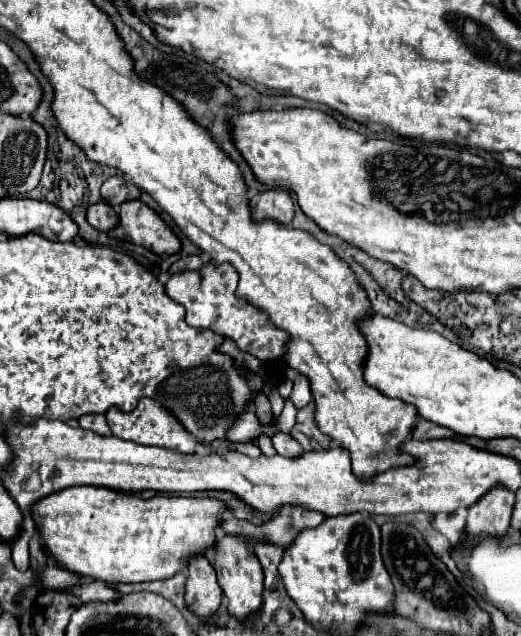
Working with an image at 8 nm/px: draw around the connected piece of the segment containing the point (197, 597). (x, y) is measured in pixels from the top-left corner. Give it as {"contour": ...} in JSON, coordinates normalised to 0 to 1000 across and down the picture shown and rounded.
{"contour":[[[395,874],[365,877],[369,899],[361,899],[357,912],[357,950],[361,956],[388,975],[403,972],[422,947],[426,947],[426,925],[415,915],[415,899],[403,890]]]}

